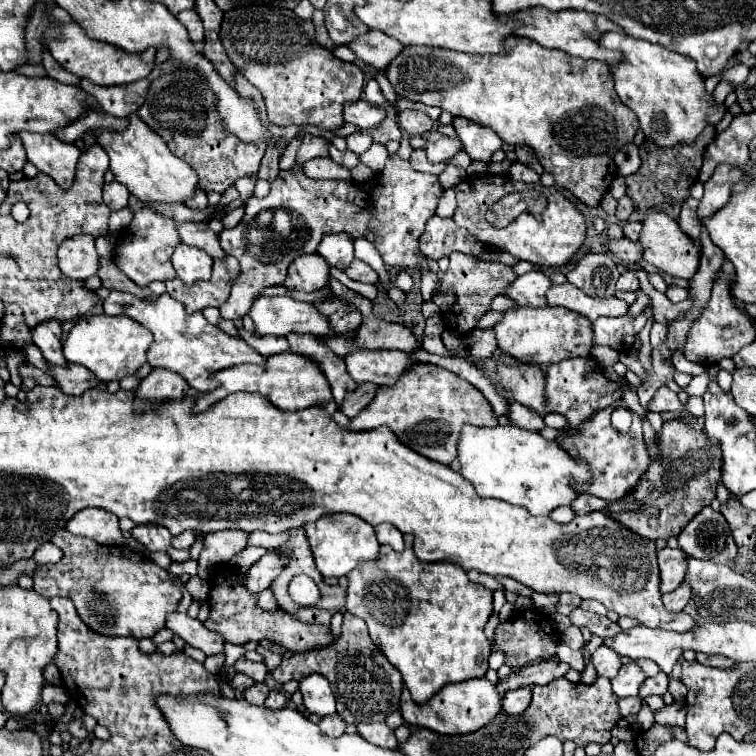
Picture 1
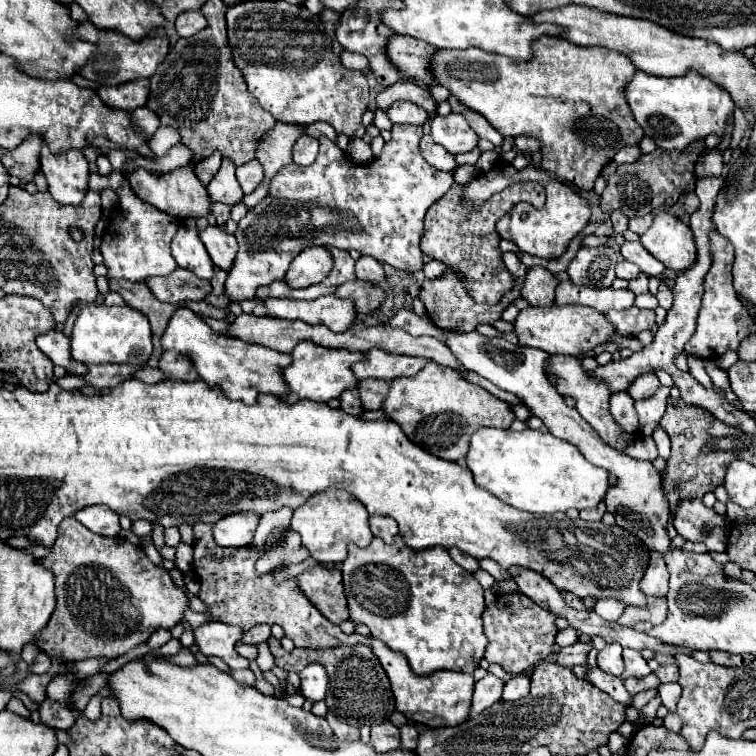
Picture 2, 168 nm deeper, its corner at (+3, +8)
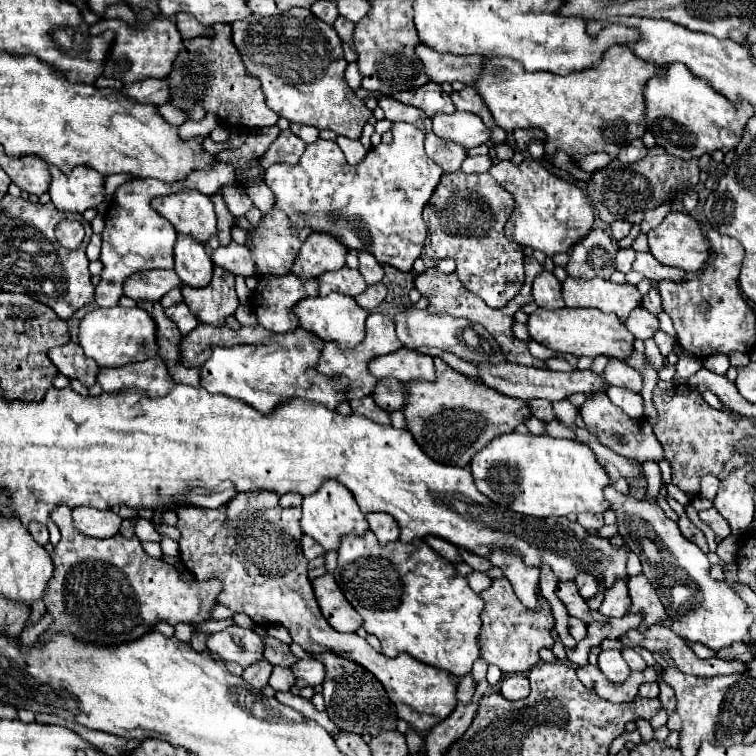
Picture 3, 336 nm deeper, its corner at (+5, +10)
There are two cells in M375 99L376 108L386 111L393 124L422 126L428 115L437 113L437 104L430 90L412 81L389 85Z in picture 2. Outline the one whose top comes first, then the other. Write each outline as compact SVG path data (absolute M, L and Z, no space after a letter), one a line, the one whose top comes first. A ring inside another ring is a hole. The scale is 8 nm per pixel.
M405 81L398 82L396 84L385 87L383 91L375 98L376 108L388 110L388 107L392 106L392 103L399 101L409 101L414 103L418 107L422 107L428 112L428 115L434 115L437 113L437 104L432 95L430 95L429 89L420 87L416 82Z
M399 101L392 103L391 107L386 110L388 119L393 124L407 124L422 126L428 120L428 112L414 103L409 101Z

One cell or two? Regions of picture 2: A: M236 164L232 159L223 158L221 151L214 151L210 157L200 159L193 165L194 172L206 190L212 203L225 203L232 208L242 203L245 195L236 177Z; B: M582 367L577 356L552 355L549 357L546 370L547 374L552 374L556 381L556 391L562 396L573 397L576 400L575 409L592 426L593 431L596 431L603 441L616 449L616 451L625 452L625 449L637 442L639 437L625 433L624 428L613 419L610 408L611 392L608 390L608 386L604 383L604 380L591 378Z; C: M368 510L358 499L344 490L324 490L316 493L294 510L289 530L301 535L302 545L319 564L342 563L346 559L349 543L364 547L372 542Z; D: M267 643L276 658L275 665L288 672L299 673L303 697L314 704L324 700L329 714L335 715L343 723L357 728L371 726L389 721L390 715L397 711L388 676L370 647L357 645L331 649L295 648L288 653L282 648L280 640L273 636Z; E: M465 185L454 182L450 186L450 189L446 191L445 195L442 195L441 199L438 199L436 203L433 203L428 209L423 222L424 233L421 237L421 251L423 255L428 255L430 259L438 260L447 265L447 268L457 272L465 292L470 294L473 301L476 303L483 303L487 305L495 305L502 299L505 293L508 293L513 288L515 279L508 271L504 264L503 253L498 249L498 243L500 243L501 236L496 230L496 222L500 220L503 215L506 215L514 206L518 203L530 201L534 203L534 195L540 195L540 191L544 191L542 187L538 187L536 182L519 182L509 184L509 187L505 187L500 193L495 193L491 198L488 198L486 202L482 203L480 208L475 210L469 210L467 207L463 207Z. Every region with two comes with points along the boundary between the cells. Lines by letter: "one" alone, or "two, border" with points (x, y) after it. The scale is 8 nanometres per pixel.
A: two, border (224, 159), (219, 169), (209, 180), (207, 186)
B: one
C: one
D: two, border (298, 672), (311, 662), (318, 662), (323, 667), (328, 678), (324, 699)
E: one

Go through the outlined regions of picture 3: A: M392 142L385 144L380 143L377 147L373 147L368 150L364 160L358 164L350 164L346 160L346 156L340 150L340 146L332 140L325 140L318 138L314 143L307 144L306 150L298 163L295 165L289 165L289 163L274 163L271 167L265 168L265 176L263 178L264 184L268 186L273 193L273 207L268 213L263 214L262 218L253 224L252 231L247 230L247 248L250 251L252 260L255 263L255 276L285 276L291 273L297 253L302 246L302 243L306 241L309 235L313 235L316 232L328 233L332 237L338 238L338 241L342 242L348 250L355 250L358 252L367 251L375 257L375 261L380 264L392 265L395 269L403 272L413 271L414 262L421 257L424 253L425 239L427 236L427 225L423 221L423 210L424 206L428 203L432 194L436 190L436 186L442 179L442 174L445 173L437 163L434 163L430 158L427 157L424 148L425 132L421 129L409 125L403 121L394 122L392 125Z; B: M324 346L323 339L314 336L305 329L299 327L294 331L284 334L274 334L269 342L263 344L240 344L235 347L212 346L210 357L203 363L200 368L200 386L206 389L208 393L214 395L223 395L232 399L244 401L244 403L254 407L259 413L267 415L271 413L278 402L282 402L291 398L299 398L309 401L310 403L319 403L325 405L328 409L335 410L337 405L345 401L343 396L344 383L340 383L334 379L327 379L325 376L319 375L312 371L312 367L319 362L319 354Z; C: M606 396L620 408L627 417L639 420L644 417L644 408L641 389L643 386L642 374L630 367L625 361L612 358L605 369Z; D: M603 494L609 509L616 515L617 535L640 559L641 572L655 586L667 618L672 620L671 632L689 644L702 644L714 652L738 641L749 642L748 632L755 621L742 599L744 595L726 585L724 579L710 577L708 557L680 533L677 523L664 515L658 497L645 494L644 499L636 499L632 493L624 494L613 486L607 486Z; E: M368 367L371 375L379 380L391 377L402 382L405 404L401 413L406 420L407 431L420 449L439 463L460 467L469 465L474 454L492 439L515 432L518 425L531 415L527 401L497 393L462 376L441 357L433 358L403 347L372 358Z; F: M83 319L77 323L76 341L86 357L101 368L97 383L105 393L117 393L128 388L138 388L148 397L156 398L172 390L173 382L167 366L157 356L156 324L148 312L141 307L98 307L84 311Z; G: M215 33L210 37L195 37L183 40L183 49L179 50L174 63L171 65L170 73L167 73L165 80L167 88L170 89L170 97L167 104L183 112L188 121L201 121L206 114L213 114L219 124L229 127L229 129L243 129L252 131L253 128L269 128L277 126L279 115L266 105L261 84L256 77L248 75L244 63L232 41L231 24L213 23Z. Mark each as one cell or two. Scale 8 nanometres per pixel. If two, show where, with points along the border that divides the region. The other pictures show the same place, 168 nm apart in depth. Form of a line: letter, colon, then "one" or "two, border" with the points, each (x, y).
A: one
B: one
C: two, border (608, 386), (621, 386), (640, 393)
D: one
E: two, border (433, 358), (434, 377), (432, 379), (410, 379), (402, 383)
F: two, border (156, 356), (128, 364), (101, 368)
G: one

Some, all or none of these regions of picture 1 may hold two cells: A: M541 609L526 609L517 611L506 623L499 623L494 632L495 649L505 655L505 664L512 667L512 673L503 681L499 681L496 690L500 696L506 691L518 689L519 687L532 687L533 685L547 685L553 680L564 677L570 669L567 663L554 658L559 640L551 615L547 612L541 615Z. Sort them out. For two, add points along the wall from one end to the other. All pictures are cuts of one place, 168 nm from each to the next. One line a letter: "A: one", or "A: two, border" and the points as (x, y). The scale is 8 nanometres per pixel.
A: two, border (553, 658), (541, 659), (512, 670)

